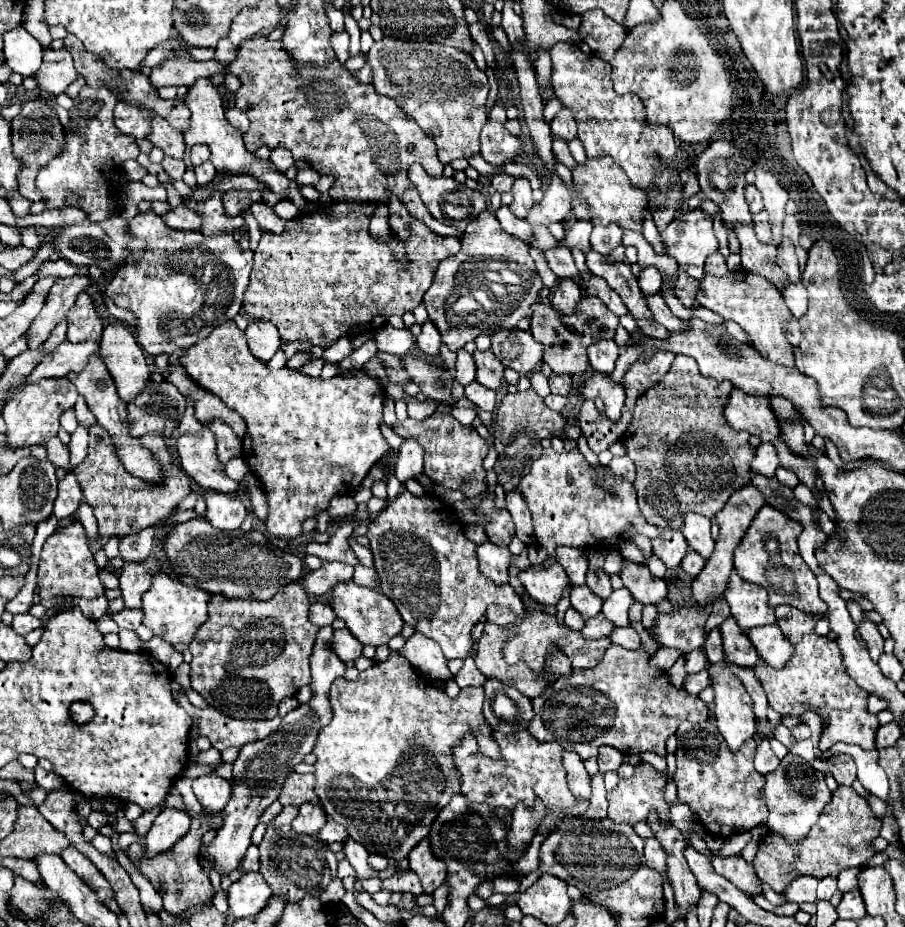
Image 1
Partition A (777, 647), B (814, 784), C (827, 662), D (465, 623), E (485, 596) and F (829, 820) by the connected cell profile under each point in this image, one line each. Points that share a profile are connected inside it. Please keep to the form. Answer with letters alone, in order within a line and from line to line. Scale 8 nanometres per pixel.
A
B
C
D E
F

